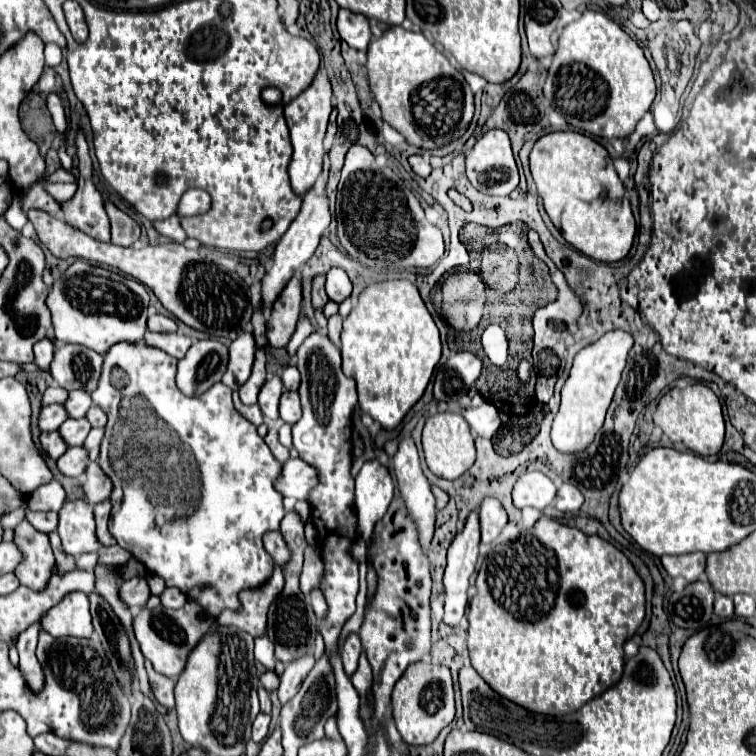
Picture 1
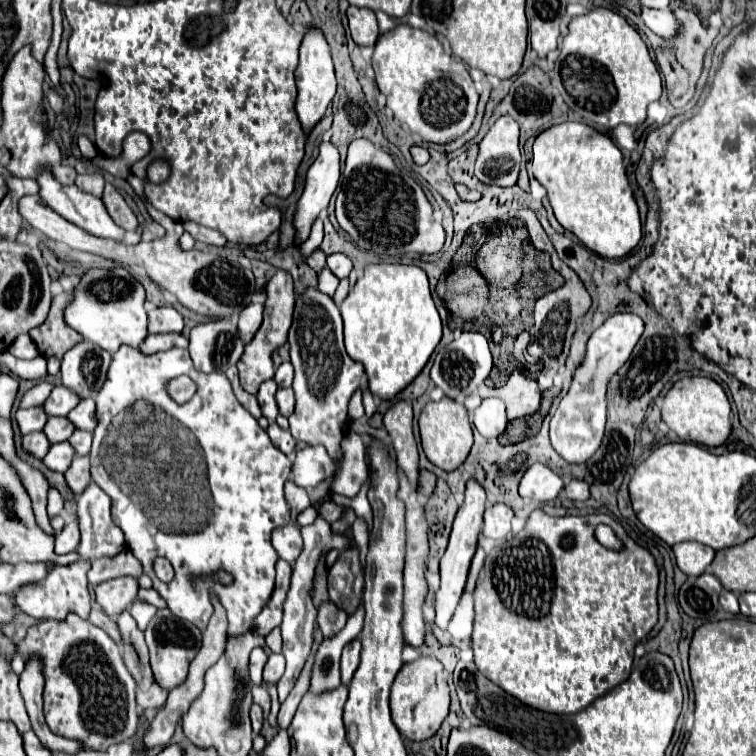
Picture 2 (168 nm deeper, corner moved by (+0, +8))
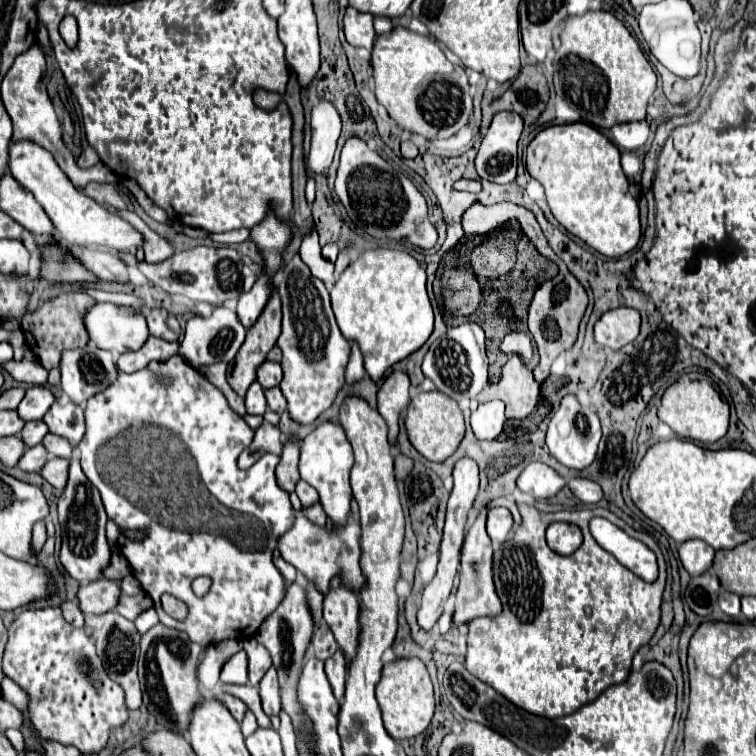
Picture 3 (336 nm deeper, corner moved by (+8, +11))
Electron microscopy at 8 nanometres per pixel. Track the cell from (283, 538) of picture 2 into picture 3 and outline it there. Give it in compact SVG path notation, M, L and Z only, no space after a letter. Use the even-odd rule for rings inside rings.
M298 516L292 524L290 530L286 530L280 538L278 538L278 550L282 554L282 558L286 562L290 562L298 572L302 572L306 576L306 580L316 582L318 590L322 590L322 594L328 592L328 584L330 580L340 572L344 584L352 586L354 590L360 590L360 586L364 584L364 578L360 574L360 544L358 544L358 536L360 536L360 524L358 518L350 516L348 524L344 528L318 528L314 526L306 516Z

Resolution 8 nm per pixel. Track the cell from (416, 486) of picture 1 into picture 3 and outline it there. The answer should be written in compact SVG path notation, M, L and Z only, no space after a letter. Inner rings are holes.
M392 372L384 380L382 388L378 390L378 412L390 428L388 440L392 446L396 446L398 442L398 430L400 430L398 418L400 418L402 408L406 406L408 390L410 390L410 380L404 372Z

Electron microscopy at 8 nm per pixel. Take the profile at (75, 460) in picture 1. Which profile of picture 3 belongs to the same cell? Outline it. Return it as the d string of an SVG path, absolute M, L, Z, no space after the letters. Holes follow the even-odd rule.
M38 444L34 448L26 448L26 452L24 452L22 460L18 462L18 466L26 472L40 472L42 466L46 464L46 460L48 460L48 452L42 444Z

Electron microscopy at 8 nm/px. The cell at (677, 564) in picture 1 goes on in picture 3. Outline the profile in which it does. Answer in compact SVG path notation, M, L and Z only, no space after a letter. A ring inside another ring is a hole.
M686 540L680 544L678 554L680 554L680 562L682 566L688 570L690 576L698 576L702 572L706 572L712 566L712 558L714 558L714 548L710 548L706 542L702 540Z

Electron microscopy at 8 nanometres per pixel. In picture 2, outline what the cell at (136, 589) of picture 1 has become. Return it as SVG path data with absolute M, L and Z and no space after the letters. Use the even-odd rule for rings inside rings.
M118 577L114 581L104 581L96 585L96 601L108 617L126 611L138 593L138 581L134 577Z

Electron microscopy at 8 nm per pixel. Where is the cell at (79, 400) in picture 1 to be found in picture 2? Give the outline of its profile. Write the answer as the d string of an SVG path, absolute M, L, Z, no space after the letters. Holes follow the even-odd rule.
M56 385L50 393L50 397L46 399L46 403L42 405L42 409L46 411L46 415L54 417L54 415L68 415L70 409L74 409L78 405L80 397L74 395L74 391L70 391L68 387L62 387L62 385Z

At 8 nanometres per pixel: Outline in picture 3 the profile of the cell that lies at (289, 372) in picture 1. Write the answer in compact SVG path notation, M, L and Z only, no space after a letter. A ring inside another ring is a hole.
M264 362L260 368L258 368L258 382L262 384L262 388L274 388L280 384L282 380L282 368L278 362Z

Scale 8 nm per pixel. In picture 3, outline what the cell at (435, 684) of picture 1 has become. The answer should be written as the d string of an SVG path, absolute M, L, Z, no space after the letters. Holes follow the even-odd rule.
M400 658L384 664L382 678L376 686L376 698L382 708L384 726L394 740L406 740L422 734L434 716L434 688L420 658Z

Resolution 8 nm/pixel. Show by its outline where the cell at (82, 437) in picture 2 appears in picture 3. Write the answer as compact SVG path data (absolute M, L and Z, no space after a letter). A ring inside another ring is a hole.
M46 434L42 444L46 446L50 456L60 456L60 458L70 458L74 452L74 446L70 444L70 440L66 440L64 436L56 436L56 434Z

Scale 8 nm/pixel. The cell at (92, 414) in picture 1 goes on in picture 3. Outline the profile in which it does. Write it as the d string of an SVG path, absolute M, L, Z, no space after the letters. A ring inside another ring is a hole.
M54 402L50 412L46 412L42 420L48 424L52 434L66 436L74 446L84 436L84 410L74 402L68 402L68 404Z

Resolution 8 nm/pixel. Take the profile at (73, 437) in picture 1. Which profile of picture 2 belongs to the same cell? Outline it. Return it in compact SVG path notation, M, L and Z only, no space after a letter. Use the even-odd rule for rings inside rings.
M48 417L46 427L42 431L50 443L60 443L74 433L74 425L66 417Z

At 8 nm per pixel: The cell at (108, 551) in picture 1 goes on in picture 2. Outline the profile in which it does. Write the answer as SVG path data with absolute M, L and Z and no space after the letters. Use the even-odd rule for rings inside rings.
M88 561L54 565L50 567L46 579L20 587L18 593L14 595L14 605L22 613L36 619L66 619L68 613L76 613L82 619L88 619L88 613L90 613L90 593L88 593L88 581L86 581L88 569L90 569Z

